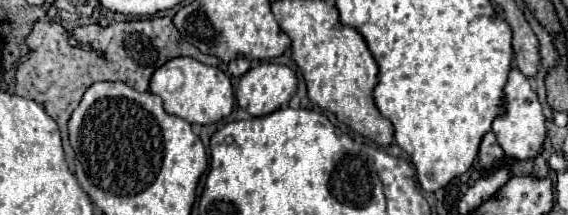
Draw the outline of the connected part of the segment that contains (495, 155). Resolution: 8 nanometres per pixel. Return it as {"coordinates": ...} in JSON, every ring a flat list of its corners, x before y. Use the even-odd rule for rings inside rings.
{"coordinates":[[486,132,482,142,480,142,480,152,478,152,478,158,480,158,480,164,484,170,492,170,494,166,498,166,504,158,504,150,500,148,500,144,496,142,494,134,492,132]]}

